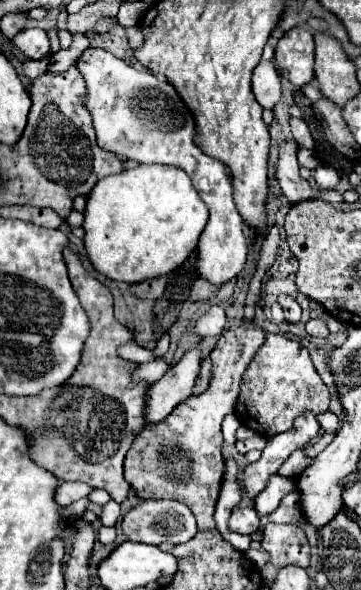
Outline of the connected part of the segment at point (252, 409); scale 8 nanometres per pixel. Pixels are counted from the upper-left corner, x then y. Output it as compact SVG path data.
M268 332L266 342L244 372L240 398L236 402L238 420L256 430L260 436L272 438L280 432L286 432L302 410L322 414L328 410L328 404L330 392L318 376L308 348L304 348L298 340L292 340L288 334Z

